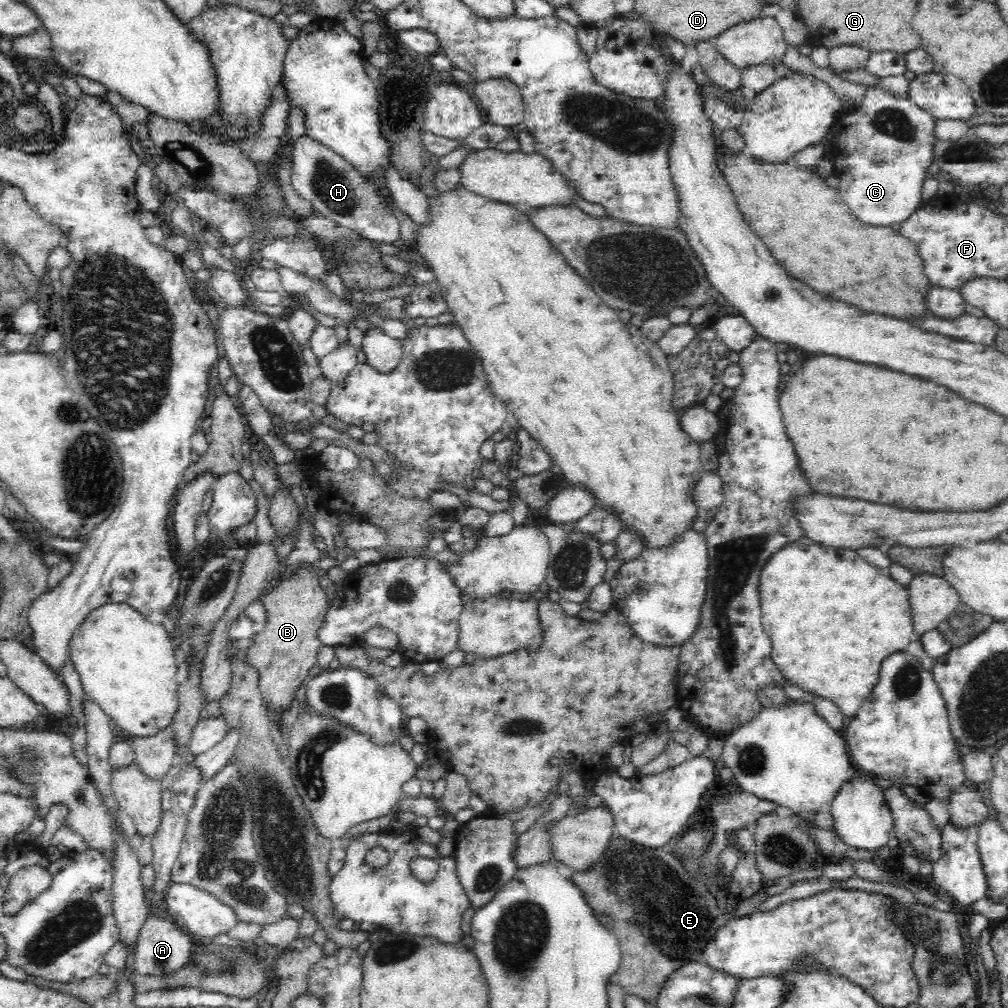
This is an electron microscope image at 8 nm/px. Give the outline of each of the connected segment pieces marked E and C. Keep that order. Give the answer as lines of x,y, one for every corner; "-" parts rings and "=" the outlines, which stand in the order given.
614,832
598,862
588,870
576,871
569,879
581,890
595,917
618,940
621,961
608,982
621,986
624,994
639,996
651,1003
661,986
664,986
668,975
681,966
699,961
701,952
710,943
715,932
729,921
714,898
717,893
686,871
682,862
678,862
676,858
678,855
669,847
642,847
=
869,87
860,105
852,111
842,108
833,124
836,158
842,164
839,172
839,193
850,212
862,222
872,226
891,226
904,222
921,205
922,184
928,174
928,166
934,162
937,122
928,111
916,106
908,97
894,96
890,90

